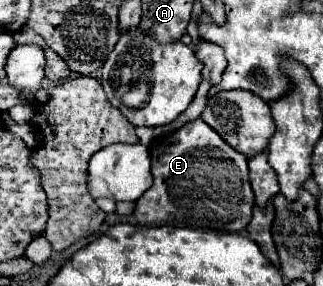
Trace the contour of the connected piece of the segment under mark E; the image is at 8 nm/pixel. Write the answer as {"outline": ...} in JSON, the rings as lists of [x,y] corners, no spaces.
{"outline":[[[202,119],[188,121],[166,137],[150,143],[154,185],[138,199],[134,219],[146,223],[180,223],[200,231],[242,231],[252,219],[254,193],[248,179],[248,159],[234,151]]]}

